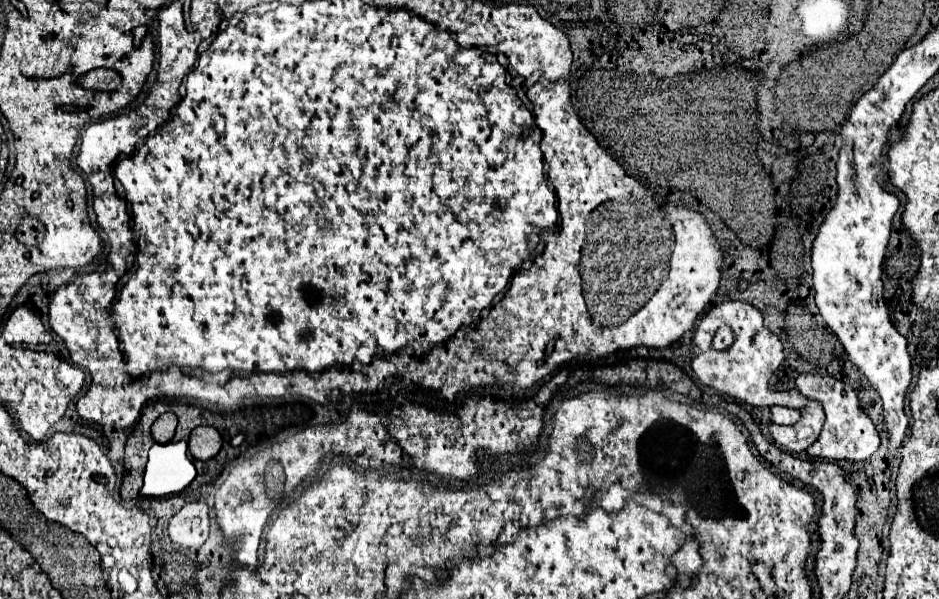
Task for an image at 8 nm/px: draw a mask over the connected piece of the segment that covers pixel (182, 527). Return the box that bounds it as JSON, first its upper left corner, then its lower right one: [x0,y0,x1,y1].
[168,501,208,549]

